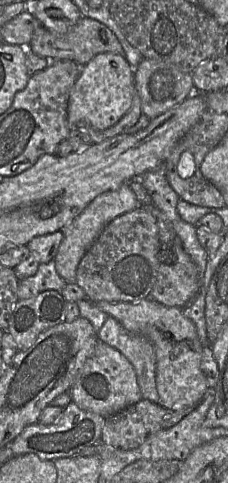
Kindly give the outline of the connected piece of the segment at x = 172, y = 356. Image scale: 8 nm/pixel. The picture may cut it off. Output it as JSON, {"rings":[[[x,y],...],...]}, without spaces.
{"rings":[[[148,298],[137,302],[95,303],[108,316],[115,318],[128,332],[143,336],[150,341],[156,354],[156,388],[159,405],[167,409],[195,407],[211,386],[201,370],[203,344],[198,338],[194,323],[181,307],[167,307]]]}

